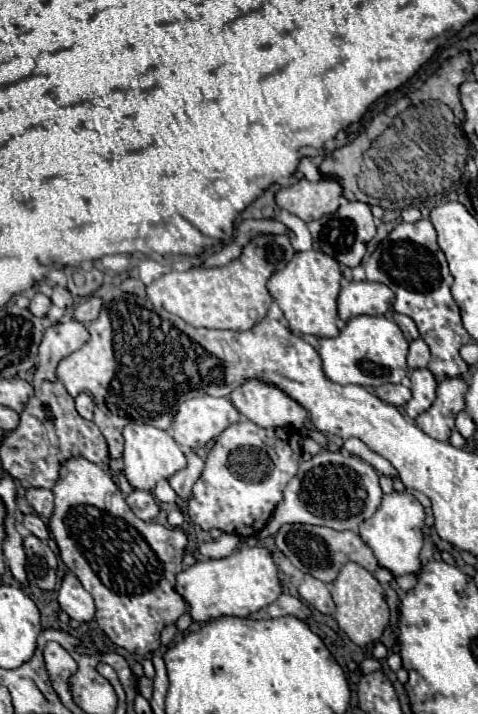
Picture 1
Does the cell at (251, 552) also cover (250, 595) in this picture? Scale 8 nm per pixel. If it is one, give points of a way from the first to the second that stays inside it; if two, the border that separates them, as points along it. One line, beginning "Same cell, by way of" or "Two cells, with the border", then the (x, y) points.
Same cell, by way of (246, 575)

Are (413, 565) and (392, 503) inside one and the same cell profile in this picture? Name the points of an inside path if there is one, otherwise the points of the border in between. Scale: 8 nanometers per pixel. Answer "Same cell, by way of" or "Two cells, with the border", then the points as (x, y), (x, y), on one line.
Same cell, by way of (407, 547)

